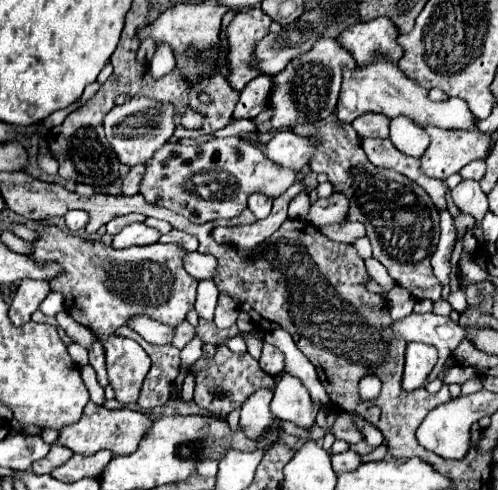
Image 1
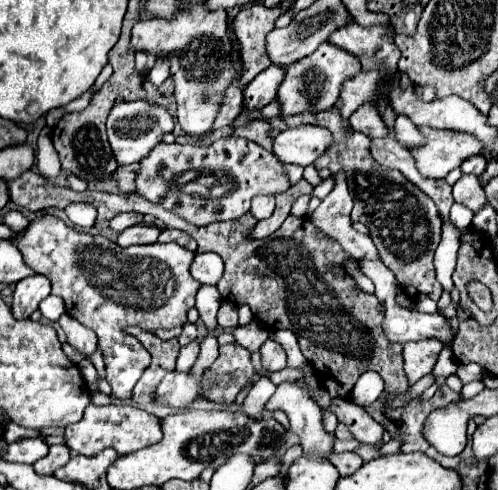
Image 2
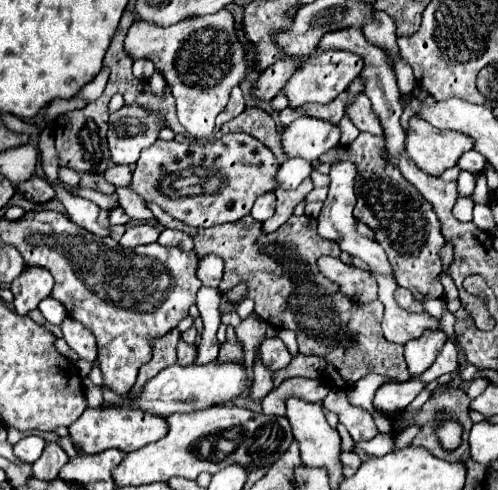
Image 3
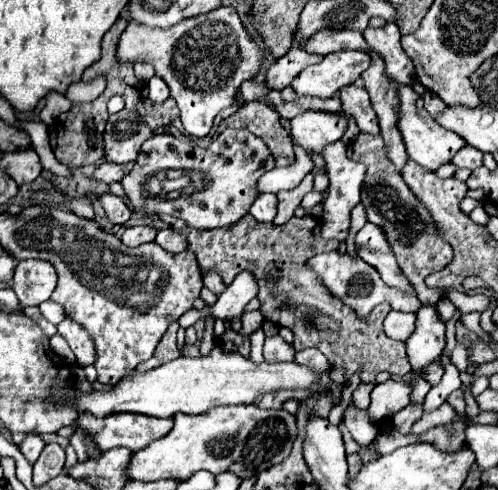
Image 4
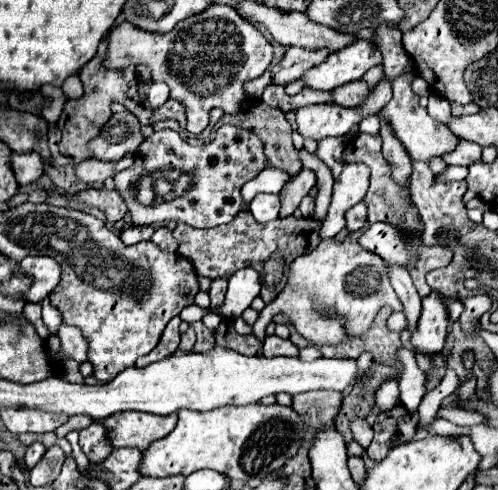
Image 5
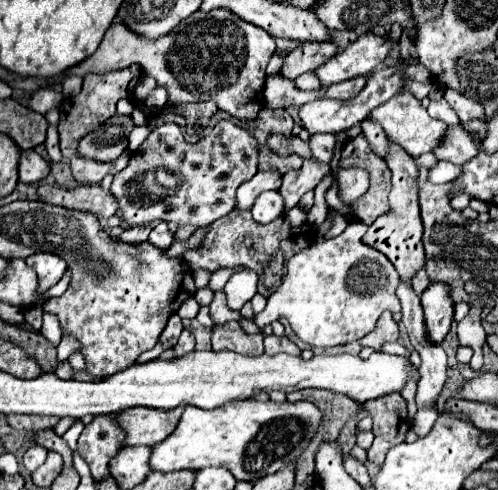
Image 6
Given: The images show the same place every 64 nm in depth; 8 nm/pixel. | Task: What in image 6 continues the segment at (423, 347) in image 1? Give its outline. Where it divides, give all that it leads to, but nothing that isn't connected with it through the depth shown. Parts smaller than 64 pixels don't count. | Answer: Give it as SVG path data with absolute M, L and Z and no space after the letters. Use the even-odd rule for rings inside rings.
M432 282L420 296L428 324L428 336L432 336L432 342L442 342L454 320L454 300L450 290L452 288L448 284Z

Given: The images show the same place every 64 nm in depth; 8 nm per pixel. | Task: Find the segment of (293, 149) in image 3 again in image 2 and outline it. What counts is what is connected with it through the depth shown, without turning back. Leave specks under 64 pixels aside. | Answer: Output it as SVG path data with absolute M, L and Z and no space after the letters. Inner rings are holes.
M302 124L286 128L274 138L274 154L284 164L308 166L320 158L334 142L332 132L318 124Z

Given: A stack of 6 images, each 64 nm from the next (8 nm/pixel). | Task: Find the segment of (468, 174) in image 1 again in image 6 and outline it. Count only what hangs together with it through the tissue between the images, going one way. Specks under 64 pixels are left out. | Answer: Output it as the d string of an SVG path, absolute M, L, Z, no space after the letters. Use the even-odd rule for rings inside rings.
M454 124L446 128L444 140L440 140L440 144L432 152L436 158L448 160L460 166L464 164L464 160L470 160L472 156L476 156L476 146L472 144L472 138L468 136L468 132L464 132L464 128Z

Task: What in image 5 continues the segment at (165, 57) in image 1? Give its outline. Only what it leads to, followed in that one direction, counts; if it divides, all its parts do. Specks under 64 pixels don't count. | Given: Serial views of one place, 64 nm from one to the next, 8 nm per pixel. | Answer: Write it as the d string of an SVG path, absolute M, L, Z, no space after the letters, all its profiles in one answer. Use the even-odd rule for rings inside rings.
M154 82L152 88L150 88L150 92L148 92L148 102L150 102L150 106L152 106L152 108L158 108L158 106L162 106L166 100L168 100L168 86Z

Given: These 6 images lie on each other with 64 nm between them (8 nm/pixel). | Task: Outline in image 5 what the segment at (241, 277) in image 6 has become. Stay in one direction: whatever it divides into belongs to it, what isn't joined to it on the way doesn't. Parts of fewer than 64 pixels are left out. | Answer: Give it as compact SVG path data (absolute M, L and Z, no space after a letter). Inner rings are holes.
M238 270L228 278L228 292L226 300L220 306L220 314L226 314L228 320L238 318L254 300L254 296L260 294L260 276L250 270Z

